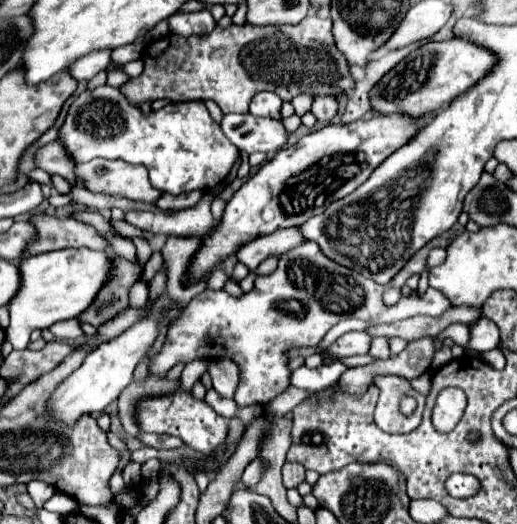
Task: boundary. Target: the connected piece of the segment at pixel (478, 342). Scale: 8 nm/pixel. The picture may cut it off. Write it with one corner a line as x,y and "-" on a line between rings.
481,316
481,322
471,328
471,348
475,352
487,352
499,346
499,330
493,322

